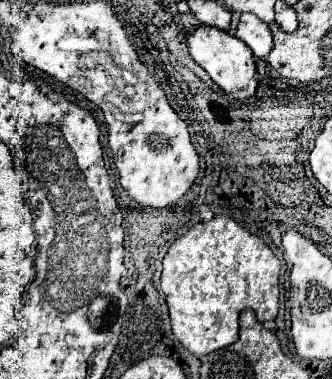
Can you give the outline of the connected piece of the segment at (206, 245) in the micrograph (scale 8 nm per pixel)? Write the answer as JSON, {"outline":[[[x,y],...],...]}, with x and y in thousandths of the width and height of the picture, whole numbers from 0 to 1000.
{"outline":[[[654,567],[623,588],[581,594],[551,625],[539,625],[509,652],[491,683],[491,720],[479,747],[485,768],[503,778],[497,794],[509,805],[515,863],[527,889],[581,937],[611,942],[636,926],[654,926],[714,900],[714,852],[720,852],[720,826],[732,815],[756,810],[786,852],[828,842],[840,821],[840,715],[846,694],[822,673],[822,662],[798,646],[798,636],[750,615],[708,578],[684,567]]]}

